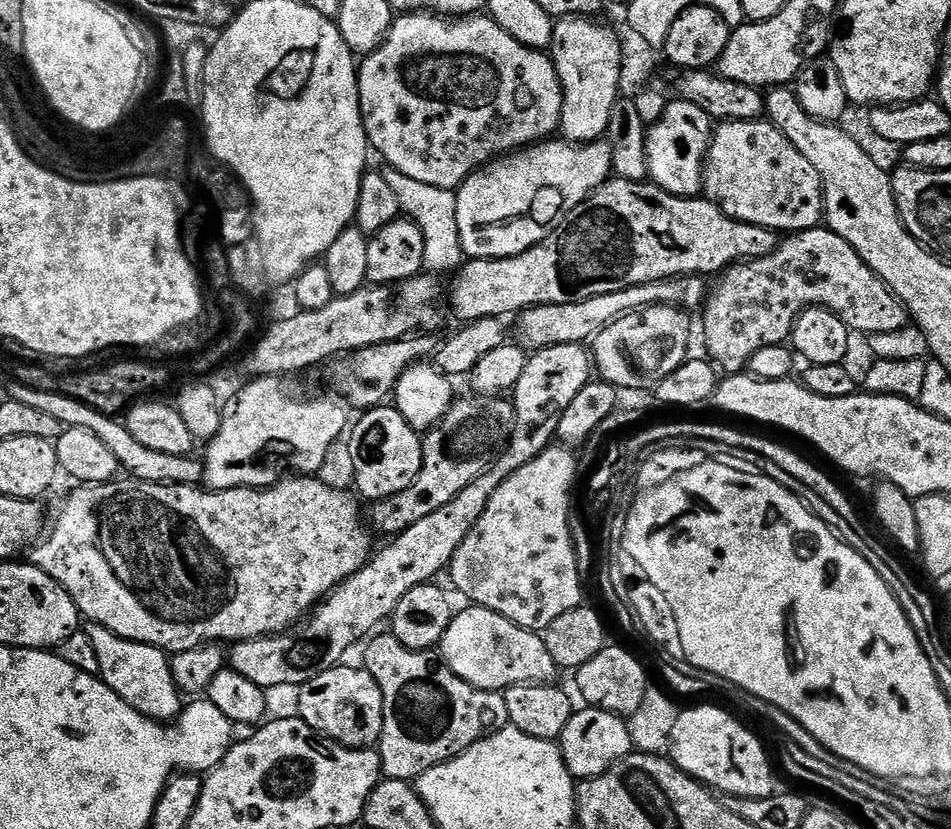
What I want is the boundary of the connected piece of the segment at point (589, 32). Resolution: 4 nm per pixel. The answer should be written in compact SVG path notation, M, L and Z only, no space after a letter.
M562 16L554 23L550 55L556 66L556 73L562 86L562 114L559 131L563 139L577 145L599 140L607 133L611 111L621 95L619 88L619 64L622 51L619 50L619 38L607 23L599 24L599 19L590 16Z

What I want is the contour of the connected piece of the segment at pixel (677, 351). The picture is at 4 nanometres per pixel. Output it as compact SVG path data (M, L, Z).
M651 304L648 308L638 308L635 312L628 312L625 316L619 316L617 320L607 324L596 333L590 344L591 363L599 379L612 384L617 390L623 388L648 388L655 389L666 374L678 370L685 360L689 359L688 343L692 340L692 324L688 321L689 313L672 304Z

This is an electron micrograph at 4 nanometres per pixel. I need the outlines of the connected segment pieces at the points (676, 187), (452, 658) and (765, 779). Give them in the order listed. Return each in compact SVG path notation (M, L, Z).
M673 99L667 105L661 119L647 129L648 176L651 183L657 184L671 196L699 197L704 187L702 173L708 145L712 143L713 131L714 121L711 116L707 116L701 108L694 106L689 100Z
M464 606L461 612L459 609L444 627L438 652L444 655L443 663L453 674L487 692L503 693L515 684L546 684L555 681L558 675L541 633L526 630L489 608Z
M712 704L677 711L667 755L687 776L724 796L757 800L773 795L778 785L771 760L752 729L733 713L732 716L726 709L715 708Z

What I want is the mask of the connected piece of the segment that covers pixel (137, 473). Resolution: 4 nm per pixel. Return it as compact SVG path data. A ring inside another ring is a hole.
M19 382L13 383L13 385L12 394L10 394L13 401L24 403L26 406L33 407L34 410L40 410L44 414L50 414L63 426L90 430L90 434L98 434L98 439L109 448L110 454L114 454L114 458L118 458L121 469L129 477L152 483L190 484L193 486L203 483L204 463L201 459L189 455L170 455L150 450L146 446L142 446L127 430L126 424L117 417L102 414L74 398L63 396L57 392L46 392L42 388L32 388L29 384Z

